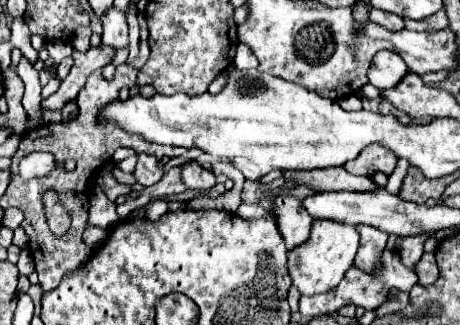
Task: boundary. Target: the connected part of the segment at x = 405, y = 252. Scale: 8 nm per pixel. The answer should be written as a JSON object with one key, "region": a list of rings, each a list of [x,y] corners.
{"region":[[[422,233],[420,237],[404,237],[402,247],[398,249],[404,267],[408,267],[408,269],[412,269],[412,271],[416,269],[420,257],[422,257],[422,253],[424,253],[424,241],[431,236],[429,233]]]}

